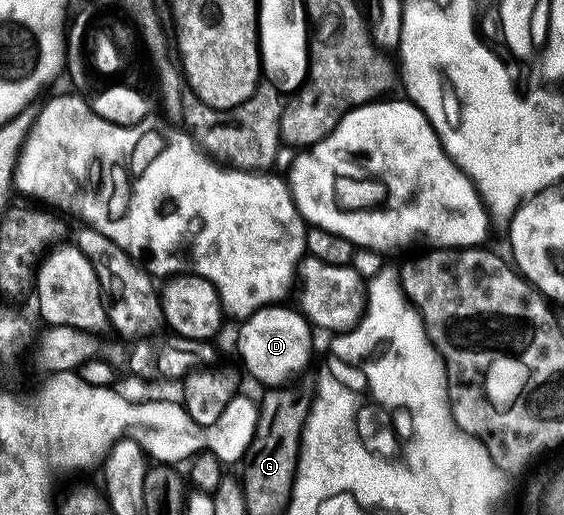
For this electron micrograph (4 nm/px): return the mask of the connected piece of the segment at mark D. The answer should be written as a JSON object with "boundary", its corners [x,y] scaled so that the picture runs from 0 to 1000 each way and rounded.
{"boundary":[[[498,588],[473,590],[457,598],[447,612],[427,623],[429,639],[422,645],[422,691],[436,713],[436,722],[450,738],[459,738],[473,755],[496,753],[521,742],[528,728],[541,718],[557,683],[557,652],[553,631],[527,596],[500,598]]]}

